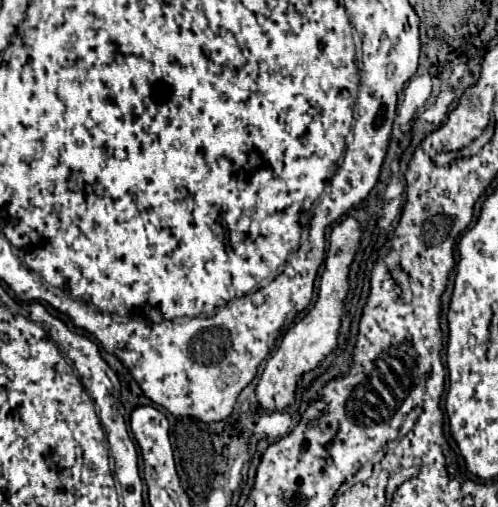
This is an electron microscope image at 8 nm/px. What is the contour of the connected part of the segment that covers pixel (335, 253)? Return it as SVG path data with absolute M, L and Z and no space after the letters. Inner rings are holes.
M346 216L332 228L328 256L326 256L326 270L320 278L318 302L304 316L304 320L300 320L294 328L290 328L284 334L280 348L268 360L268 364L262 372L262 378L258 382L258 388L256 388L256 398L258 398L260 408L286 410L292 404L298 378L304 372L316 368L322 362L322 358L334 350L336 338L338 338L338 328L340 328L340 316L342 316L342 300L346 298L346 292L348 292L348 268L350 268L350 264L354 260L354 252L360 244L360 232L362 232L360 224L352 216Z

